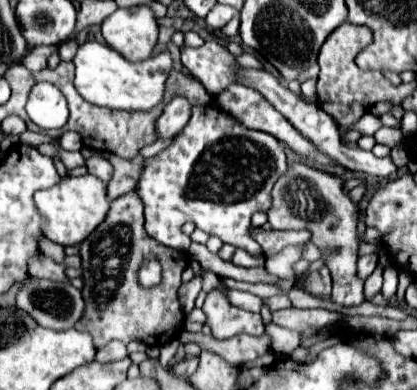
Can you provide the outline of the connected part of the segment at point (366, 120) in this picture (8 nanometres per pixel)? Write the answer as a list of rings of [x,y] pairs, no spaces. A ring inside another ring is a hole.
[[[365,113],[365,117],[353,129],[361,129],[365,135],[373,135],[379,129],[379,117],[373,113]]]

